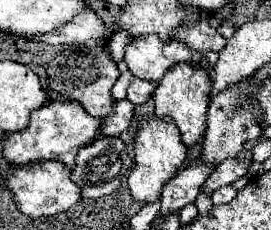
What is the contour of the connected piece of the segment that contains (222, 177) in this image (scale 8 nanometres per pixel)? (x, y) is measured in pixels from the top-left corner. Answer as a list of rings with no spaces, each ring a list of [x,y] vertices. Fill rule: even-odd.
[[[226,161],[222,165],[218,165],[212,175],[206,179],[206,183],[202,185],[202,191],[200,193],[206,193],[206,195],[212,195],[218,187],[224,187],[224,185],[230,185],[232,181],[236,181],[247,173],[251,162],[246,161]]]

